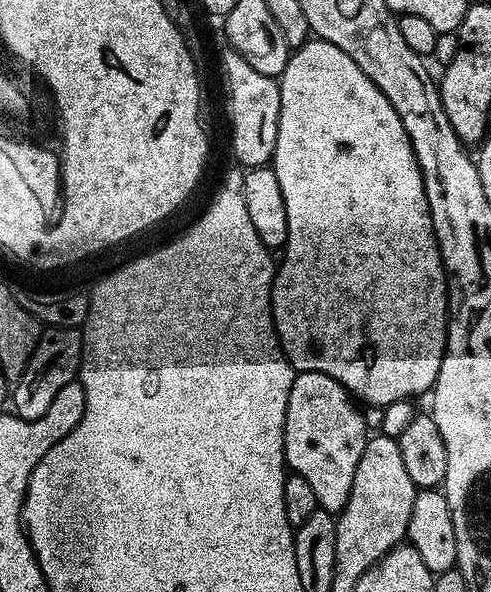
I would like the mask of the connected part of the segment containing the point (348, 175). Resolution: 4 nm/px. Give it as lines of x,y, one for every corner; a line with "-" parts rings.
318,40
304,42
302,46
292,53
290,60
285,64
285,72
279,75
277,81
281,92
281,116
277,124
277,144
275,145
273,169
278,182
281,183
281,196
285,196
285,212
289,212
289,236
287,237
287,245
281,254
283,263
281,261
278,263
275,281
271,284
271,316
275,320
275,334
279,337
279,346
283,349
284,356
291,361
291,366
296,372
308,370
309,372
328,374
330,378
340,382
347,389
348,394
354,396
360,403
386,404
418,399
418,394
425,393
424,395
426,395
434,387
437,380
437,372
441,372
441,360
447,347
447,316
449,307
447,304
447,275
443,273
443,257
439,254
439,245
435,239
429,204
425,196
425,184
415,159
415,153
409,144
409,136
405,132
405,124
401,124
401,116
397,116
397,112
393,112
393,104
389,104
389,100
385,100
385,96
377,88
377,84
373,84
373,80
369,80
369,76
365,76
365,72
361,72
361,68
357,68
357,64
353,60
349,60
349,56
345,56
345,52
341,52
341,48
337,48
328,42
320,42

